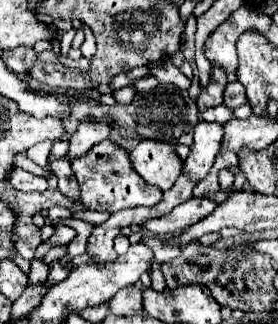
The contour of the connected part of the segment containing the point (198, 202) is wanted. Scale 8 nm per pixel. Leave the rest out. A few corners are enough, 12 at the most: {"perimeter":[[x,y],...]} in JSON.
{"perimeter":[[194,196],[144,226],[152,234],[180,232],[218,206]]}

